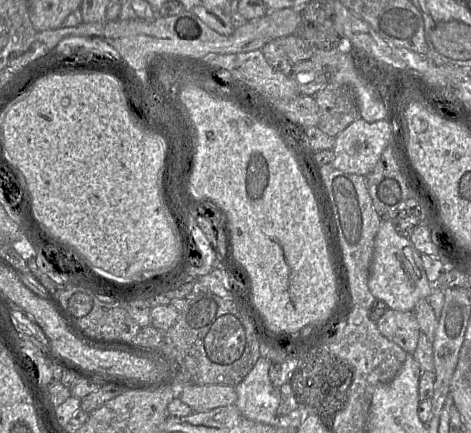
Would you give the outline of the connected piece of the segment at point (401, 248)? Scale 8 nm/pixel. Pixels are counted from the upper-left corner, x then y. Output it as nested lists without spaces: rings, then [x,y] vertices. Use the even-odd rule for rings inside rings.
[[[381,221],[376,234],[368,288],[376,300],[383,301],[387,308],[401,312],[412,311],[417,302],[427,298],[432,291],[432,284],[423,268],[421,253],[409,238],[397,233],[392,221]]]

